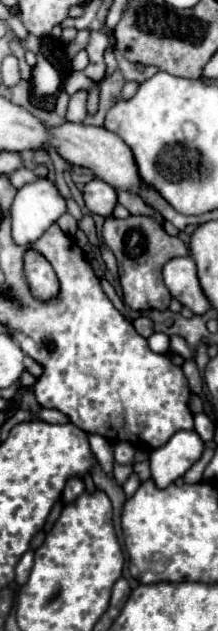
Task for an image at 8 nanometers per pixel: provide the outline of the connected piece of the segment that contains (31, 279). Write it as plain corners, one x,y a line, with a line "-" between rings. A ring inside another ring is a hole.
35,249
25,251
23,277
37,301
53,301
59,297
59,281
53,267

